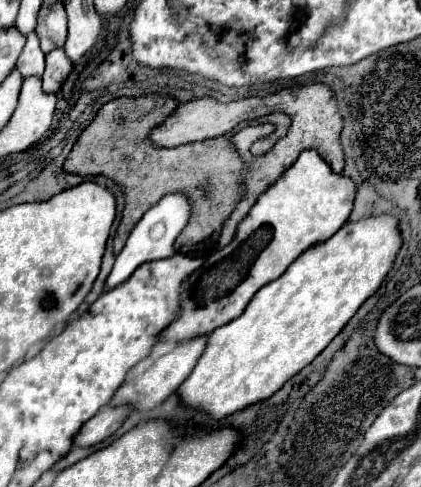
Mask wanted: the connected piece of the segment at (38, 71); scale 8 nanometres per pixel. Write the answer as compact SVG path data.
M29 33L27 35L27 43L17 59L17 69L23 77L29 77L29 75L43 75L43 69L45 69L45 55L39 47L39 39L35 33Z

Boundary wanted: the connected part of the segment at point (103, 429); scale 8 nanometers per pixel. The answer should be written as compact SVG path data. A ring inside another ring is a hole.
M103 407L97 415L93 415L75 435L73 445L77 447L93 447L103 439L111 437L121 423L127 419L131 407Z

